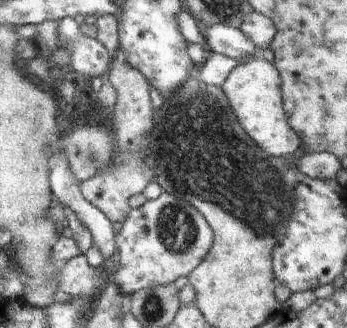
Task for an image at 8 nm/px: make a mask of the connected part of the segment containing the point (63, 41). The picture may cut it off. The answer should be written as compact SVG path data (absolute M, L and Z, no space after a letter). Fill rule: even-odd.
M66 17L60 20L57 28L57 49L70 51L68 69L81 79L100 78L101 74L108 74L112 58L101 42L85 36L74 18Z

